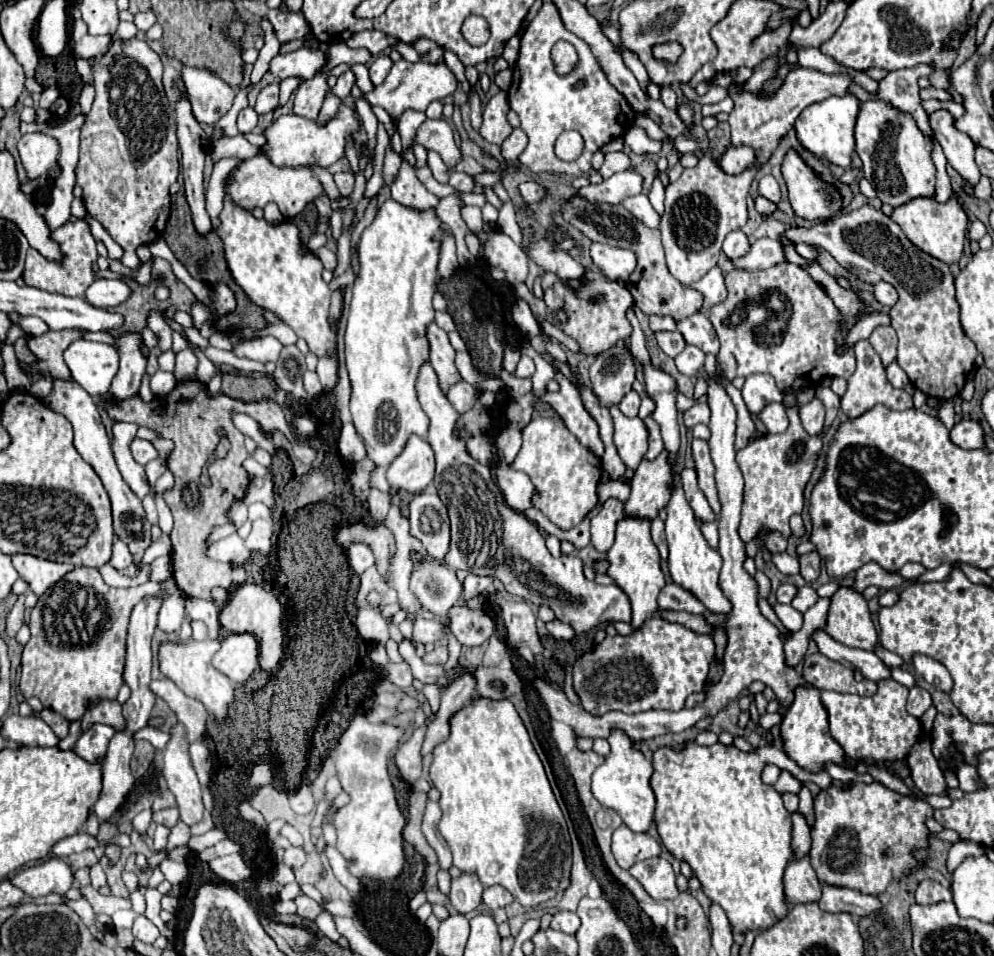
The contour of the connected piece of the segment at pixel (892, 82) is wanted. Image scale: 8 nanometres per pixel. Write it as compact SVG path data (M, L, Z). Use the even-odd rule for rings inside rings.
M917 64L913 68L903 68L903 70L893 70L889 72L883 80L879 80L879 88L873 96L911 112L911 116L915 118L917 126L927 134L931 134L929 122L927 122L927 112L921 106L921 98L919 98L919 86L917 80L921 76L931 76L935 72L935 68L931 64Z

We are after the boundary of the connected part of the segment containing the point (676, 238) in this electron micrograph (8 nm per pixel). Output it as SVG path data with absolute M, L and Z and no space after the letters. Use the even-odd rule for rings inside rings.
M705 160L705 172L683 172L677 182L669 184L665 188L665 212L661 216L661 236L663 236L663 248L669 252L669 262L673 262L673 270L669 270L683 286L691 286L695 280L699 280L711 266L717 264L723 238L747 222L747 206L745 198L751 186L753 176L757 170L745 170L739 176L727 176L715 166L715 160Z

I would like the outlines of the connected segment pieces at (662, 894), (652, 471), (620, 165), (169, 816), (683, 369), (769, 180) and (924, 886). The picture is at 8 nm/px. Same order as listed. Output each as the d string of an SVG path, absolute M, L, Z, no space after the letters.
M661 856L637 862L629 868L629 874L635 876L645 892L655 900L675 900L679 896L675 886L675 872L671 864Z
M663 450L655 460L643 460L631 480L631 496L625 502L625 512L639 518L657 518L659 510L673 496L673 476L669 452Z
M611 152L611 154L605 154L605 162L603 162L599 172L601 172L603 178L609 178L615 172L623 172L623 170L629 170L629 168L631 168L631 160L625 152Z
M165 808L165 810L159 810L159 812L155 812L155 814L153 814L153 822L163 824L163 826L167 826L167 828L175 826L177 818L179 818L179 814L177 814L177 812L173 812L173 808Z
M685 346L685 350L675 358L677 370L685 376L699 374L699 368L703 368L703 362L705 362L705 352L699 350L697 346Z
M769 174L769 176L763 176L763 178L759 180L759 194L761 194L763 198L779 204L779 200L781 200L779 184L777 184L777 180L775 180L771 174Z
M923 880L917 888L917 894L915 894L917 904L937 904L937 902L943 902L943 900L949 902L951 898L953 898L951 890L943 888L935 880Z

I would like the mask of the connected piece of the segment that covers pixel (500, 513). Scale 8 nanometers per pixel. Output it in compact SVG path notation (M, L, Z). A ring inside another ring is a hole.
M431 360L421 364L415 388L421 408L429 416L429 432L425 434L425 440L431 444L437 460L435 486L449 508L451 518L451 550L445 556L447 564L477 576L499 578L509 594L521 596L537 606L547 604L553 608L555 616L571 624L575 632L589 632L603 622L631 622L631 602L617 584L601 586L589 582L583 576L581 558L577 556L553 558L539 528L525 514L515 512L505 504L501 490L491 478L489 466L481 464L467 452L465 444L469 432L461 428L459 436L455 434L461 414L443 394Z

